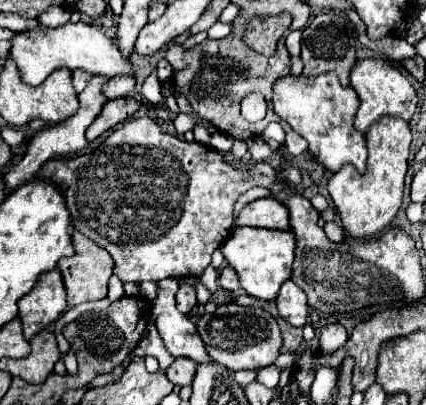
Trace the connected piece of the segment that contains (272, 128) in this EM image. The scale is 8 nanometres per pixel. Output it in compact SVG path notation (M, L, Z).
M273 122L273 124L269 124L269 126L265 128L263 138L273 138L273 140L277 140L279 144L283 144L283 140L285 140L285 132L283 132L283 128L281 128L277 122Z

